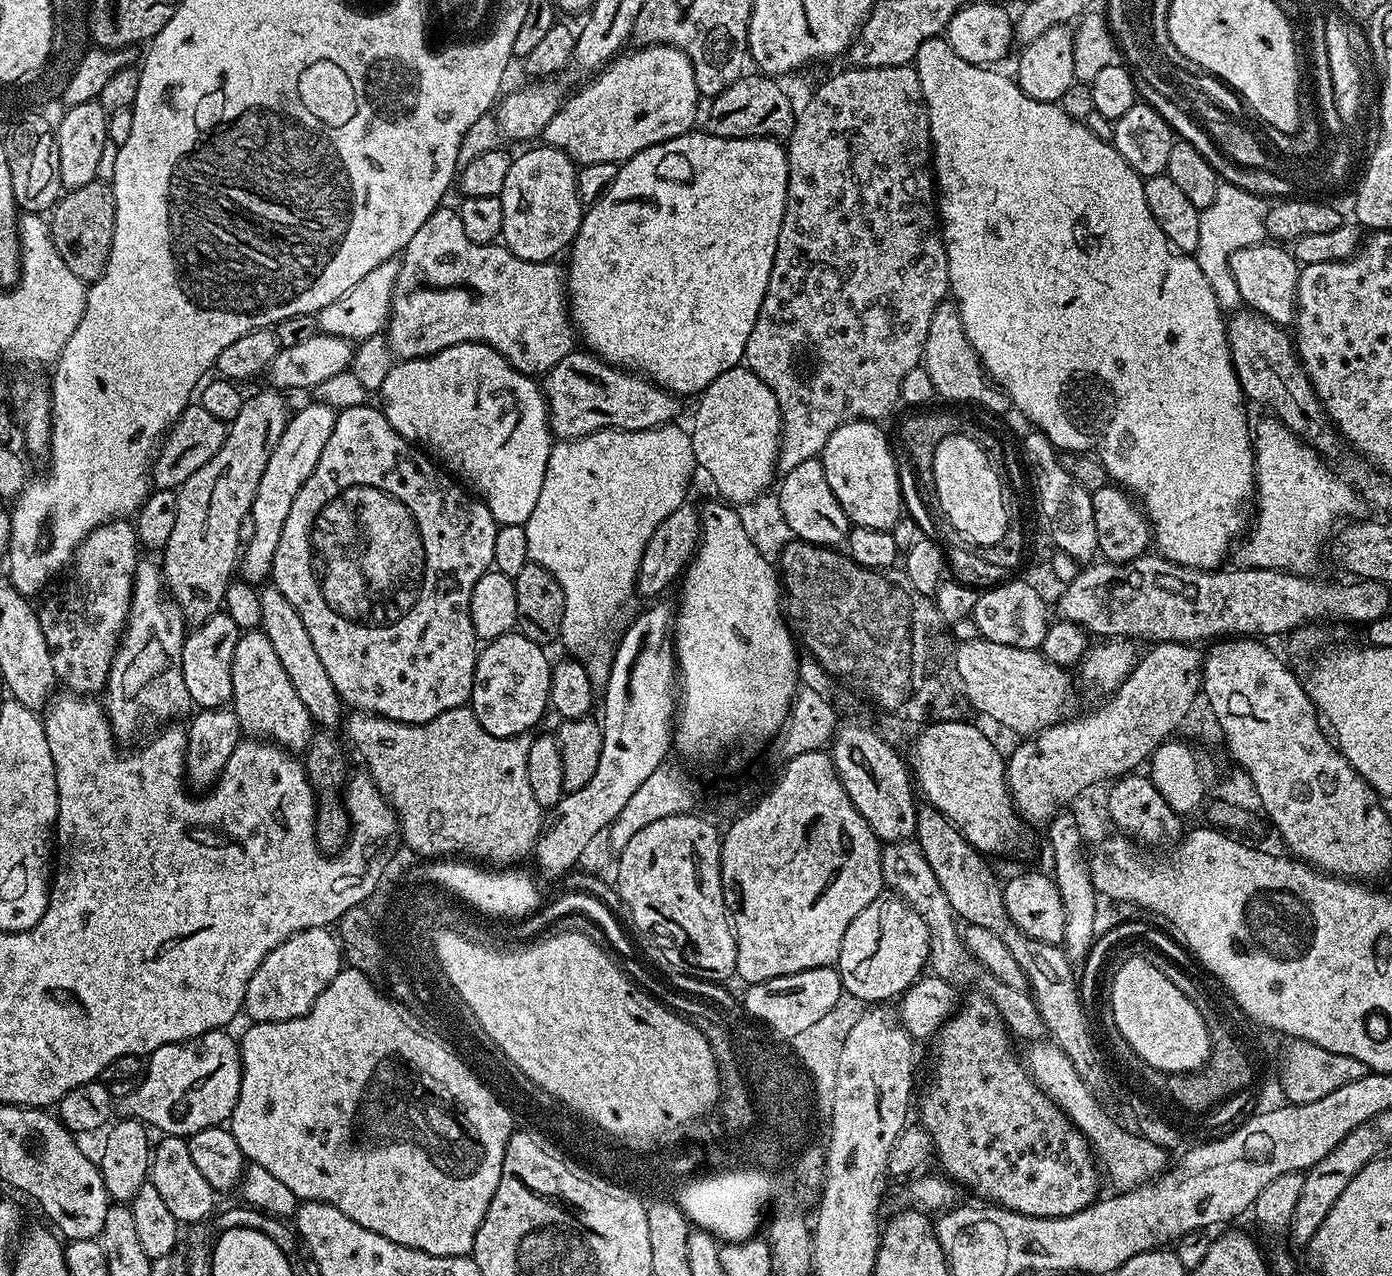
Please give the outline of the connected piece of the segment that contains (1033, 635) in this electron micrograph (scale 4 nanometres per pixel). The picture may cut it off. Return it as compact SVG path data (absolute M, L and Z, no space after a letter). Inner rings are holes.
M1012 578L981 591L976 597L971 618L985 640L1002 642L1002 646L1039 649L1050 623L1048 610L1049 605L1038 596L1035 588L1028 586L1023 578Z

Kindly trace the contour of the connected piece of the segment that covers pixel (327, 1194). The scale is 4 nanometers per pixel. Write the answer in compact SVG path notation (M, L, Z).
M344 966L334 982L330 982L330 986L326 986L326 990L318 994L314 1006L305 1016L286 1022L249 1023L244 1037L241 1035L238 1040L240 1069L244 1073L240 1083L240 1097L232 1111L230 1130L245 1161L262 1166L262 1170L270 1170L270 1174L290 1186L290 1190L294 1190L301 1201L317 1200L334 1206L342 1210L346 1218L358 1222L358 1226L366 1226L366 1230L374 1230L374 1234L382 1234L382 1238L390 1238L390 1242L398 1242L426 1254L467 1256L471 1253L474 1238L486 1218L490 1198L494 1198L494 1190L498 1190L498 1178L502 1178L502 1158L506 1154L506 1142L514 1131L514 1112L469 1070L467 1064L460 1061L452 1048L440 1044L435 1035L427 1036L426 1033L411 1028L404 1021L404 1012L383 994L385 993L358 969Z

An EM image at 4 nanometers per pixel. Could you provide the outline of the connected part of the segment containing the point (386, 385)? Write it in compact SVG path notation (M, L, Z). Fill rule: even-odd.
M455 344L433 356L393 363L390 374L386 374L386 382L382 382L378 399L390 426L431 453L457 481L467 485L484 501L497 525L524 525L527 522L534 506L538 506L546 462L550 462L554 443L548 422L548 401L541 385L533 377L510 366L510 362L506 362L506 358L490 346Z

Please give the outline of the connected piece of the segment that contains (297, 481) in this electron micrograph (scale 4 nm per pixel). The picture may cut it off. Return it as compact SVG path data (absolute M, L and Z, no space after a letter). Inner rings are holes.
M308 404L289 415L286 430L282 430L282 438L278 438L278 446L274 446L270 462L266 462L266 471L255 481L256 493L250 513L254 534L247 537L238 564L247 583L260 586L271 577L278 538L282 538L282 526L286 526L286 517L290 514L290 506L294 506L294 498L298 498L298 490L302 490L306 478L310 478L310 474L314 474L314 466L318 466L318 458L330 438L330 430L334 430L336 414L337 409L328 404Z

